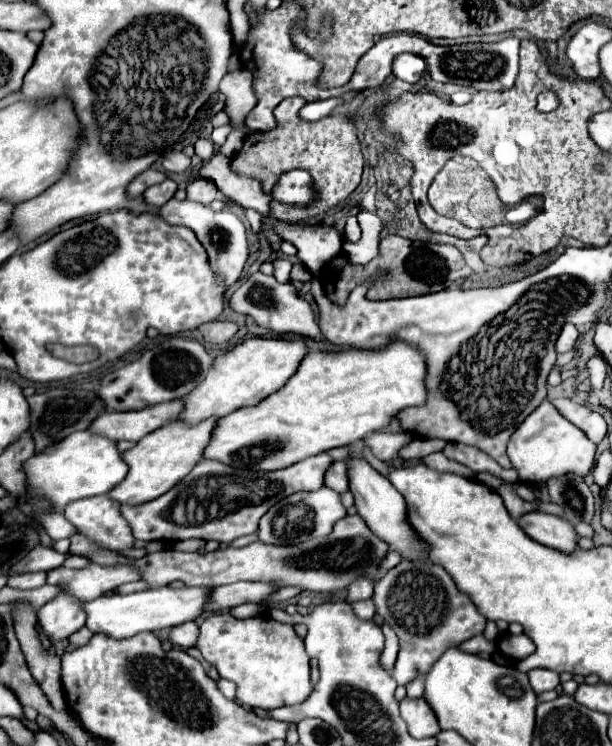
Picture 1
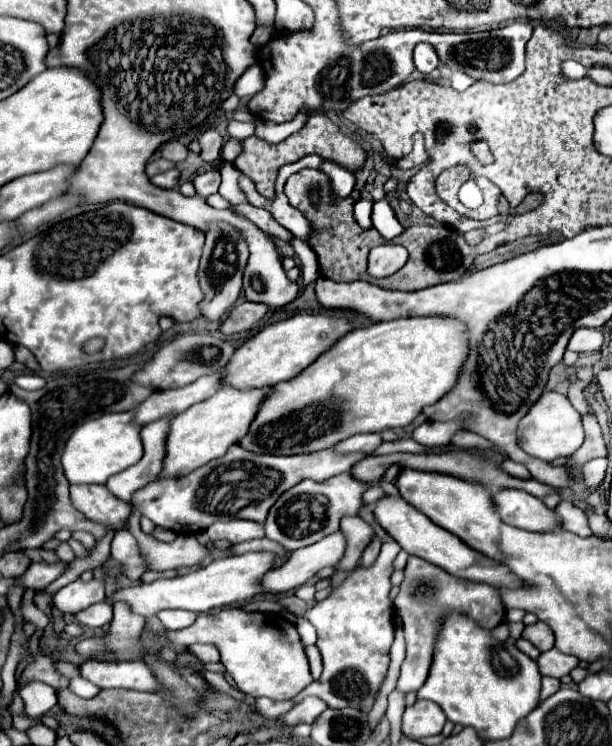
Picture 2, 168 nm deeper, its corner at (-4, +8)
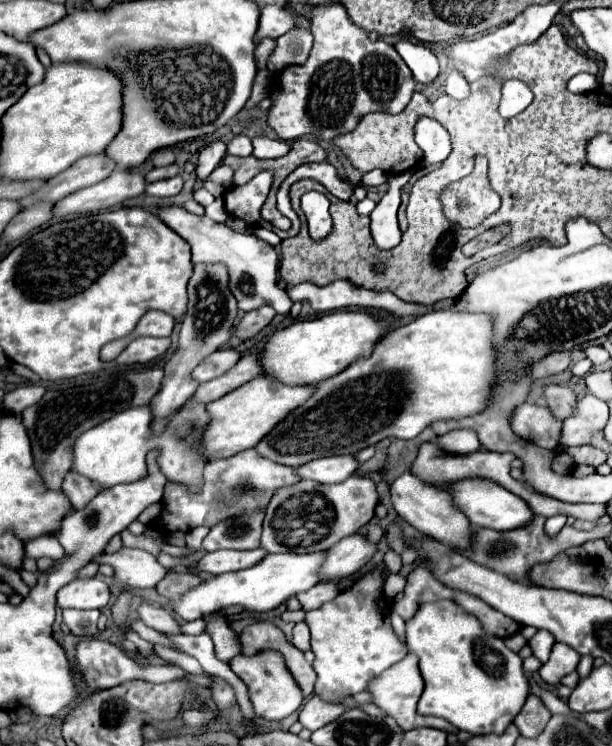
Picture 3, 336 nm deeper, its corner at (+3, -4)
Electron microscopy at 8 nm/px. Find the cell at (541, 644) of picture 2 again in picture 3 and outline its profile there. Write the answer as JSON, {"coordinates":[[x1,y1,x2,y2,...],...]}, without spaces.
{"coordinates":[[539,630,533,636,533,640,529,640,529,646,533,650,533,656,539,658,541,662,547,662,549,660,549,652,551,652,553,644,555,644,555,638,551,636,551,632,543,632,543,630]]}

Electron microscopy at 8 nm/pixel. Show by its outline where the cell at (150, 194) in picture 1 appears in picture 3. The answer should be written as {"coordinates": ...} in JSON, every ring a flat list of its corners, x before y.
{"coordinates":[[173,176,173,178,167,178,167,180,147,184,145,192,151,194,151,196,175,196,175,194,181,192,181,188,183,188,181,176]]}

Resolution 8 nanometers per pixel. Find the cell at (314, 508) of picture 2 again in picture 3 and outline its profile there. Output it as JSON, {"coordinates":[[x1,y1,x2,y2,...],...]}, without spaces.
{"coordinates":[[349,476,339,484,315,484,313,480,301,480,293,486,279,488,267,504,261,546,267,552,295,554,327,550,365,526,375,514,377,500,375,484,367,476]]}

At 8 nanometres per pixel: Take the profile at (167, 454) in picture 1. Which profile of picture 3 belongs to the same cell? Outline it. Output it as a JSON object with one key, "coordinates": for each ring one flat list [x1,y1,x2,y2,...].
{"coordinates":[[259,376,237,390,225,394,223,398,207,404,207,410,211,414,211,424,205,430,203,438,203,452,207,458,229,458,243,450,255,448,279,420,285,420,289,412,299,408,303,400,311,398,315,392,315,384,305,386,287,386,271,376]]}

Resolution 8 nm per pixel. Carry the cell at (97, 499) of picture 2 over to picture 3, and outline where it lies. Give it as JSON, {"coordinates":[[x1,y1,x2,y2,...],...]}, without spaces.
{"coordinates":[[71,470,63,478,61,490,69,496,75,510,85,508,95,498,95,494,99,494,99,488,95,488,95,484,91,484,91,480,85,480,85,476,79,476,77,472,71,472]]}

